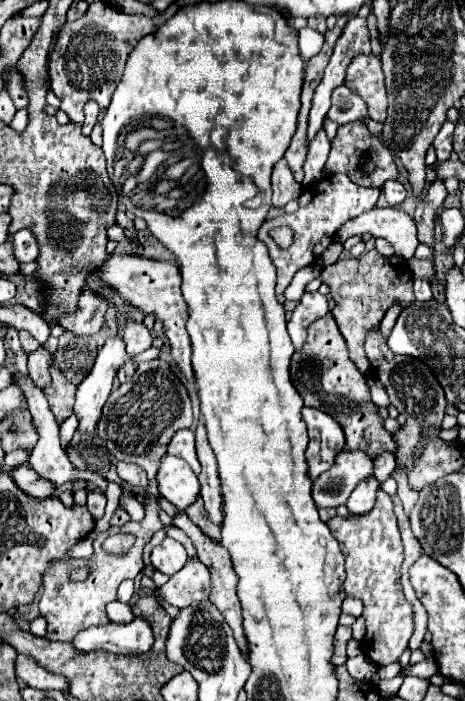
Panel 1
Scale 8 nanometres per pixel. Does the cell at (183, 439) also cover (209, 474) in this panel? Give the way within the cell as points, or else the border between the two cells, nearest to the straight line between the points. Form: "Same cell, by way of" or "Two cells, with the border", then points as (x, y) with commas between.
Two cells, with the border (195, 432), (195, 449), (197, 452), (198, 460), (201, 464), (201, 472), (200, 475), (198, 475)

